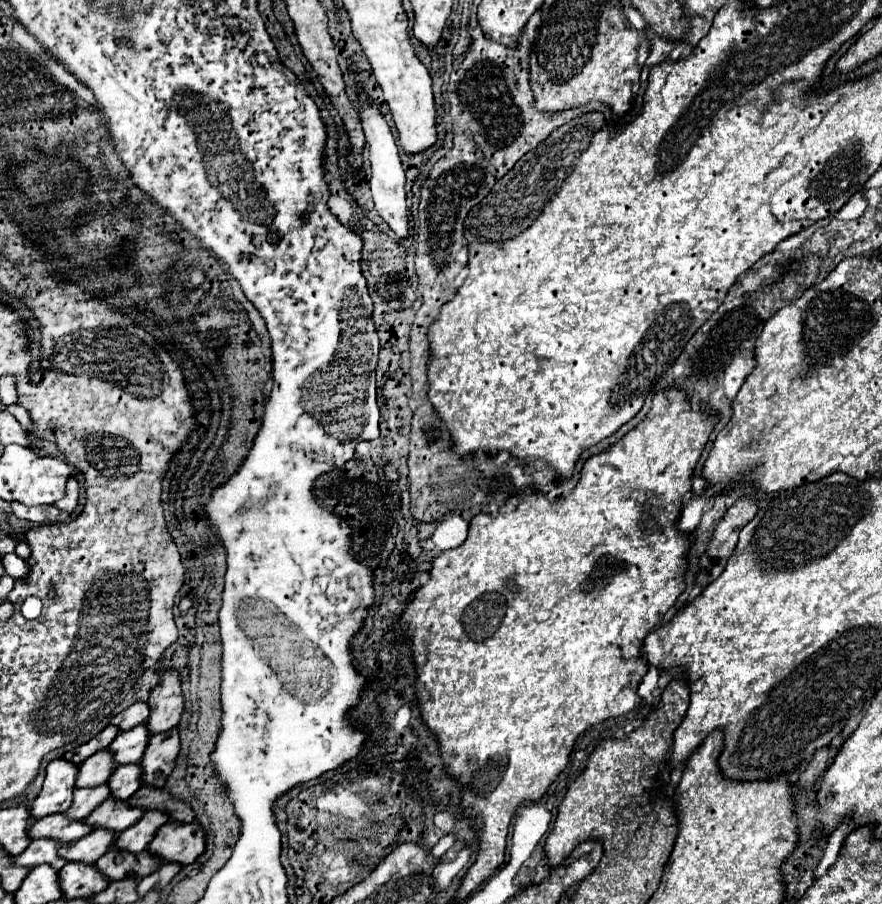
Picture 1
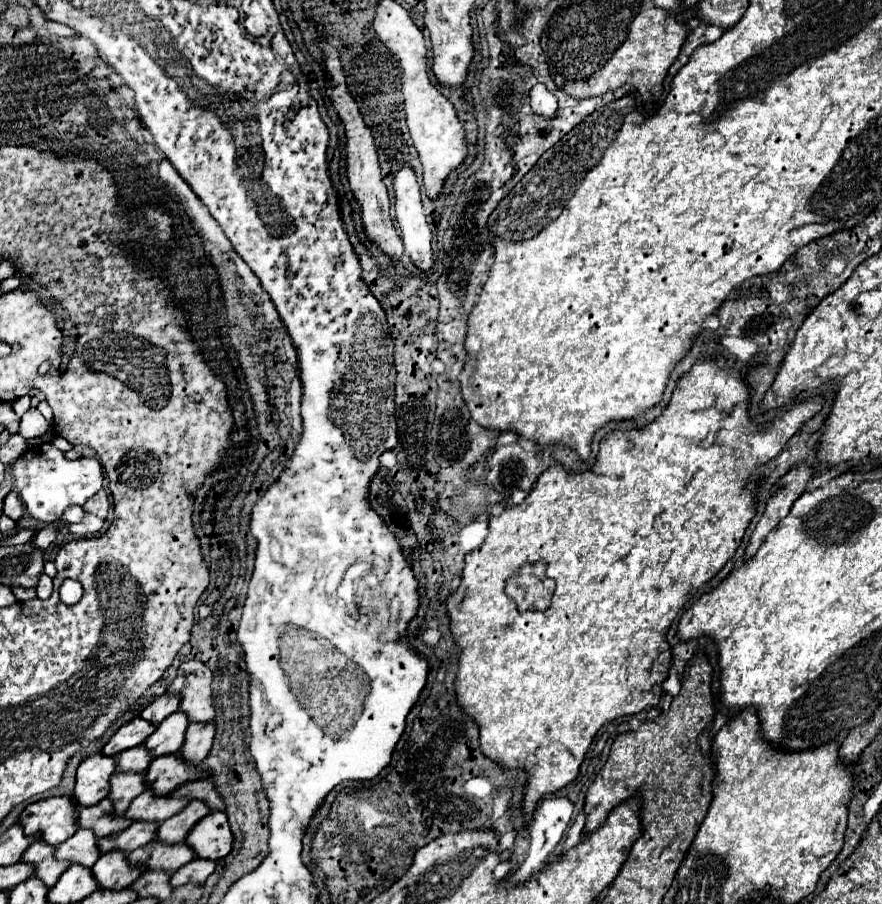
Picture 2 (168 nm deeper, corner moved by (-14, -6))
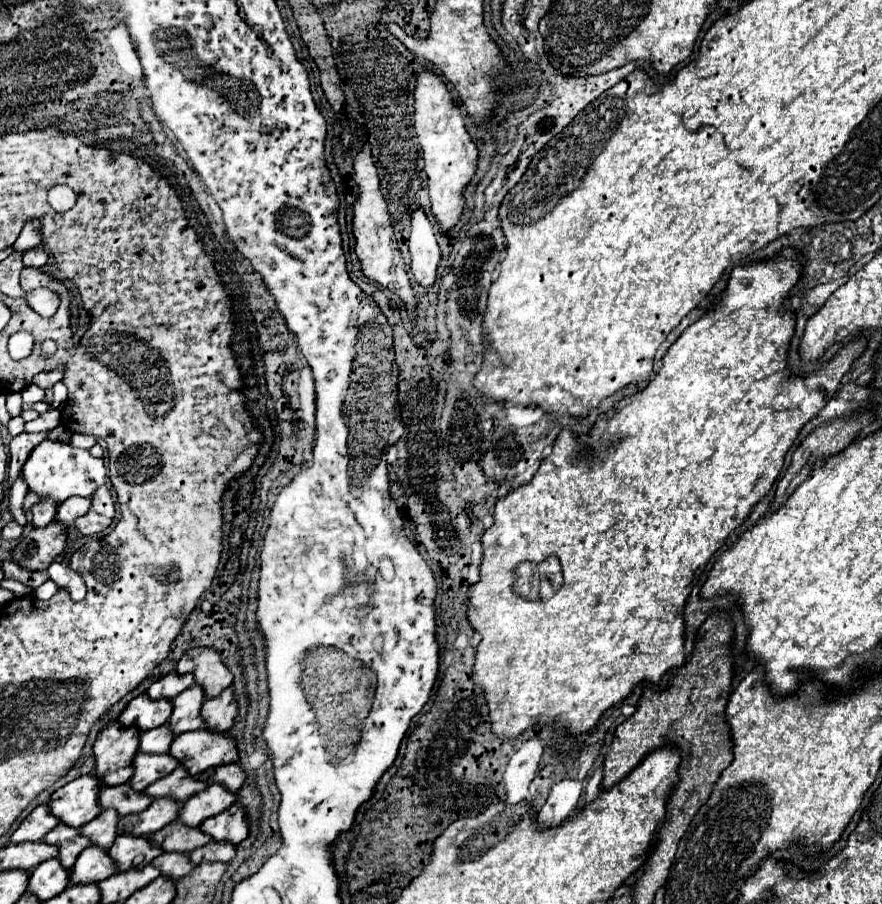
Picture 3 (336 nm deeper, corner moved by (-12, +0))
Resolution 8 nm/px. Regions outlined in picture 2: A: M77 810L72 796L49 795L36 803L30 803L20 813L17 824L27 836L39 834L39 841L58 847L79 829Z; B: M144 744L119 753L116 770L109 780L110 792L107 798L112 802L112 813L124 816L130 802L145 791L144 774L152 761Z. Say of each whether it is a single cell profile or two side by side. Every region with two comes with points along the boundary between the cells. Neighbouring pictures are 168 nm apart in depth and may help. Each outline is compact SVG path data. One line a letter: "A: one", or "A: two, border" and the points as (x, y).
A: one
B: two, border (115, 772), (131, 771), (142, 773)

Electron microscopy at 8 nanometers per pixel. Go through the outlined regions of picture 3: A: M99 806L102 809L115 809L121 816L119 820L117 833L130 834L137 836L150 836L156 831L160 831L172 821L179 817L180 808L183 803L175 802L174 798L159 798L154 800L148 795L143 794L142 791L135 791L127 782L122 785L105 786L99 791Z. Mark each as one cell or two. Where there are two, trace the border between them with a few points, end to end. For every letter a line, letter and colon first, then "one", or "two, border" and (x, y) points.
A: two, border (154, 800), (139, 812), (121, 816)

